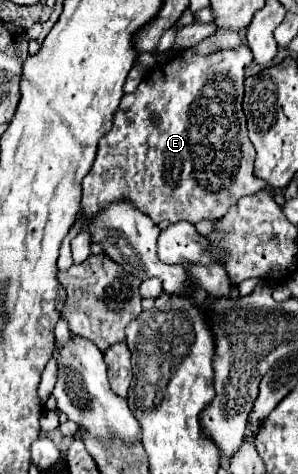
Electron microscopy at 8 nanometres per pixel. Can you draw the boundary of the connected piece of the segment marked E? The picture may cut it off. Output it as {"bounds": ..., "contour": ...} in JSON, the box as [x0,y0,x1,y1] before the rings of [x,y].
{"bounds":[82,46,268,224],"contour":[[[240,46],[234,50],[218,50],[214,54],[208,56],[198,56],[192,50],[184,50],[180,54],[176,54],[170,62],[156,66],[154,70],[150,70],[146,74],[146,78],[140,82],[140,86],[136,88],[134,94],[126,94],[114,114],[114,124],[110,128],[110,132],[106,136],[100,138],[100,146],[96,152],[96,160],[90,168],[90,172],[84,178],[84,186],[82,186],[82,210],[86,216],[92,216],[100,210],[100,206],[108,204],[122,198],[130,198],[142,212],[146,212],[156,224],[160,224],[162,220],[168,222],[180,222],[180,220],[188,220],[192,224],[204,220],[204,218],[222,218],[230,206],[234,206],[234,202],[238,202],[242,196],[248,194],[256,194],[264,188],[268,188],[268,184],[254,176],[254,158],[256,158],[256,150],[252,148],[252,142],[248,138],[248,126],[246,126],[246,116],[242,112],[242,96],[244,96],[244,70],[252,64],[252,52],[248,46]]]}

